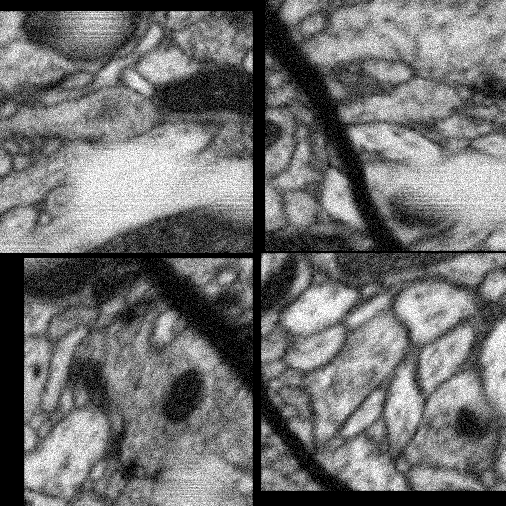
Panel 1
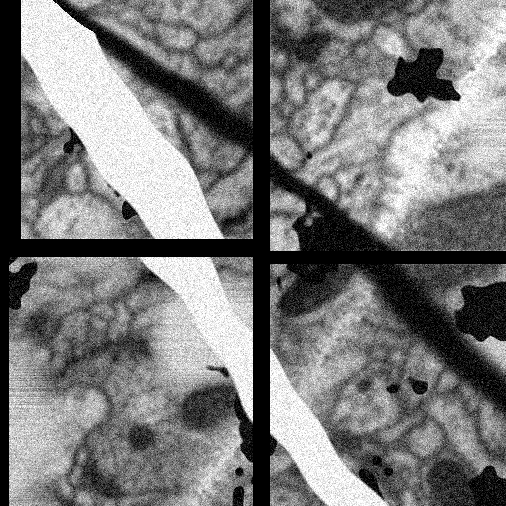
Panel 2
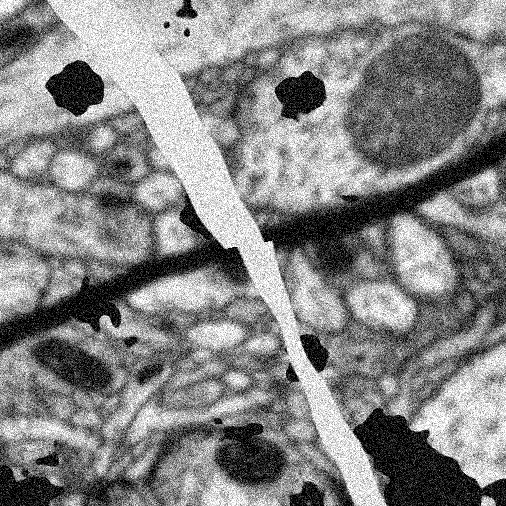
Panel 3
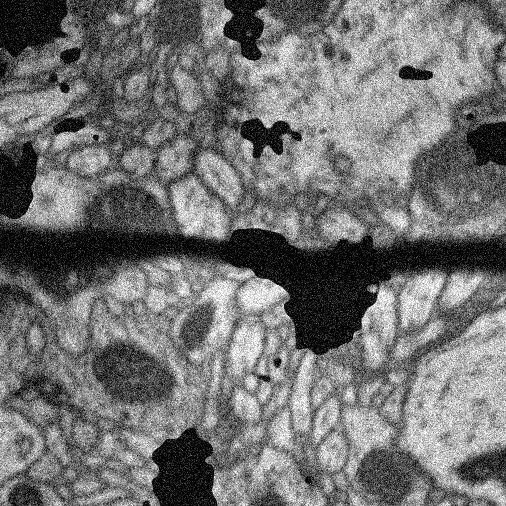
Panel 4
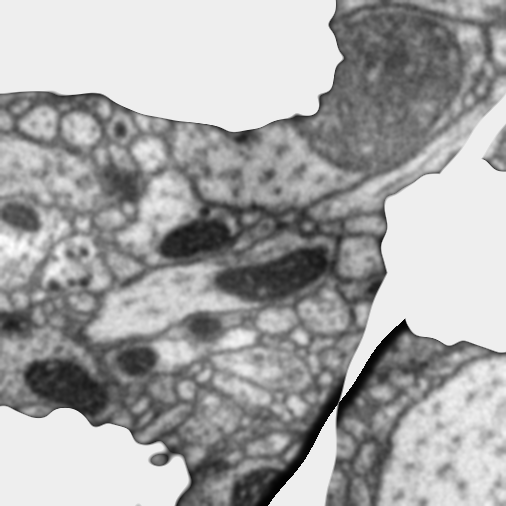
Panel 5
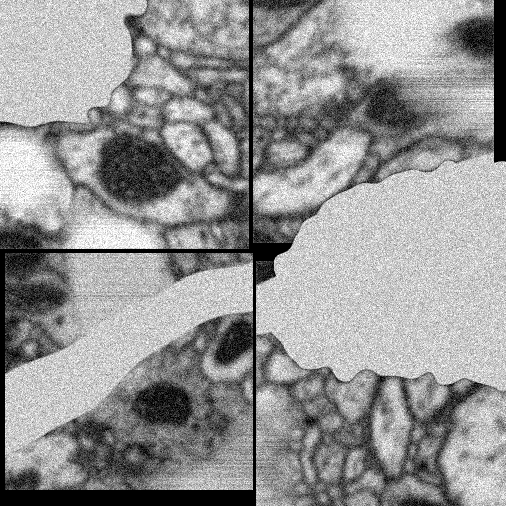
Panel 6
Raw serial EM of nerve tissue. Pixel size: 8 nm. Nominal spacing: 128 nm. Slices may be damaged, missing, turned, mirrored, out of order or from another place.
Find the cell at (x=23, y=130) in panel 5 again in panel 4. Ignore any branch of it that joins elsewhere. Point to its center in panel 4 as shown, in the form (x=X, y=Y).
(x=74, y=137)

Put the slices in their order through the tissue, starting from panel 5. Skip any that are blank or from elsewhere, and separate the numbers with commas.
5, 3, 4, 6, 1, 2

